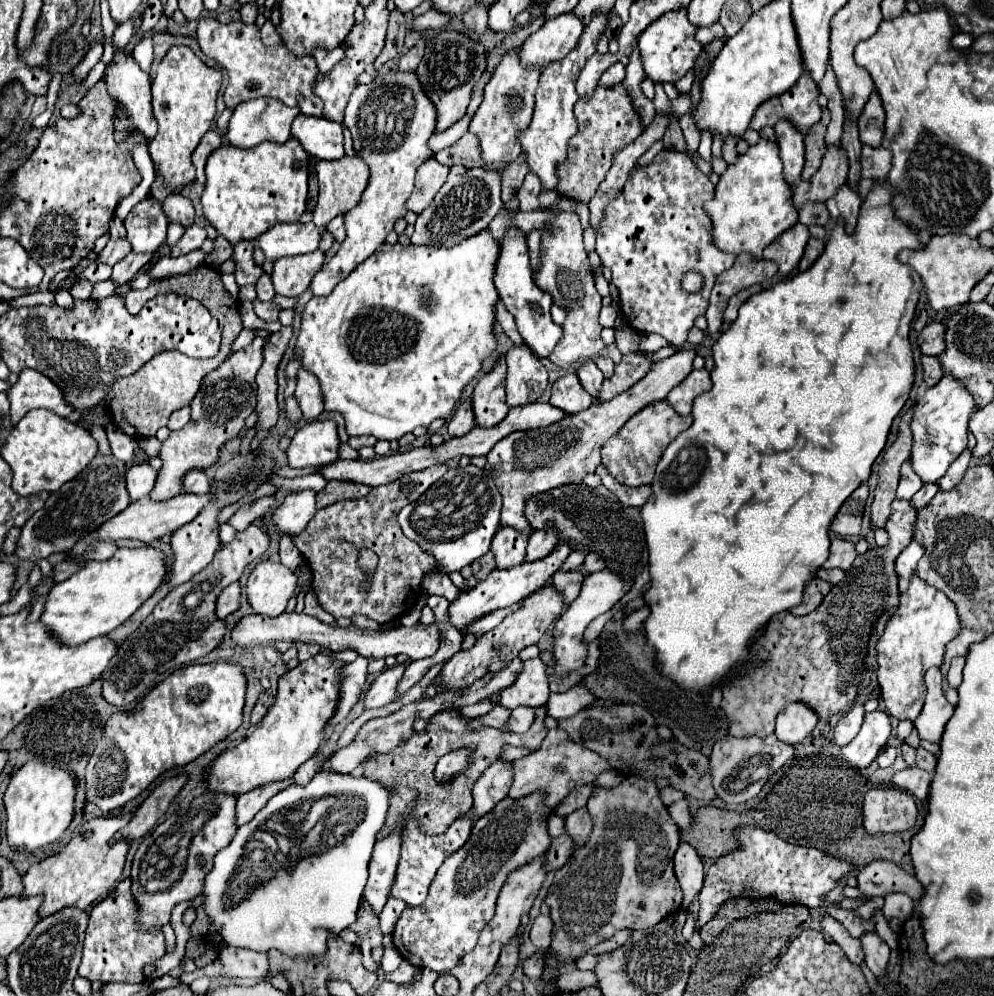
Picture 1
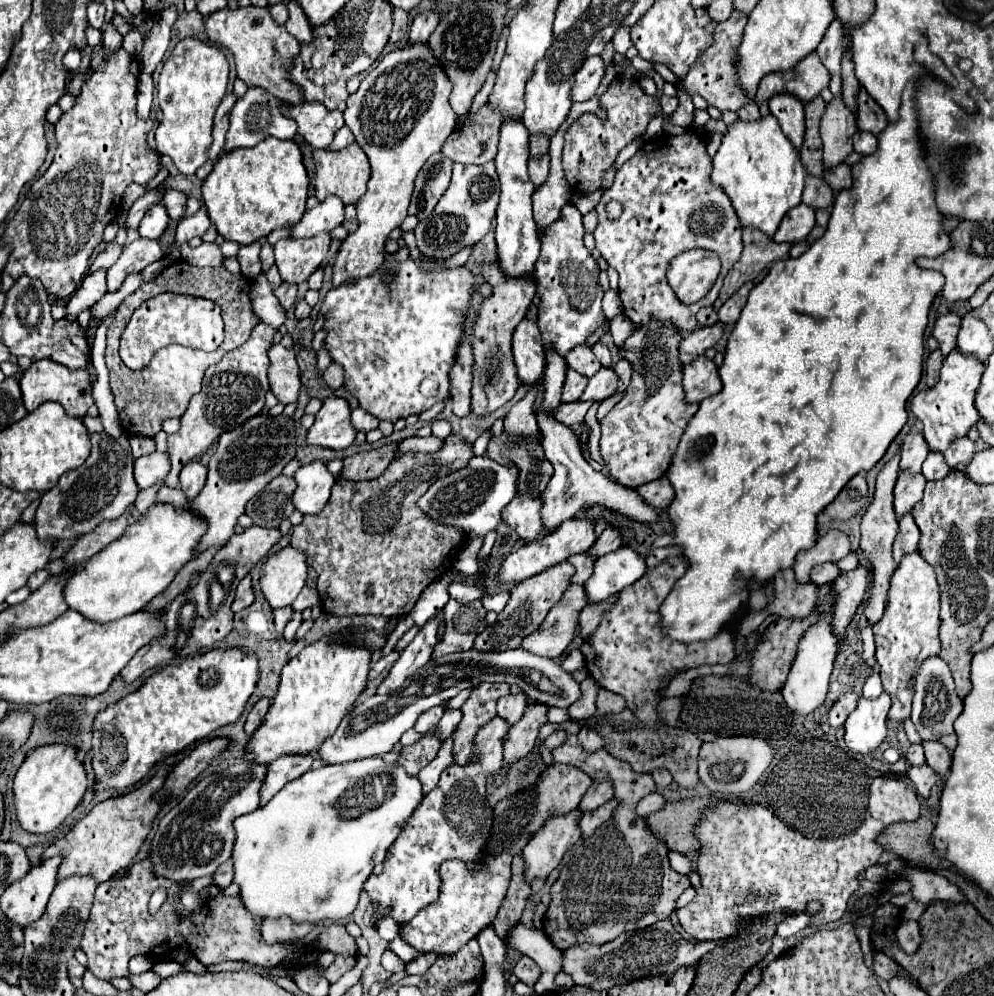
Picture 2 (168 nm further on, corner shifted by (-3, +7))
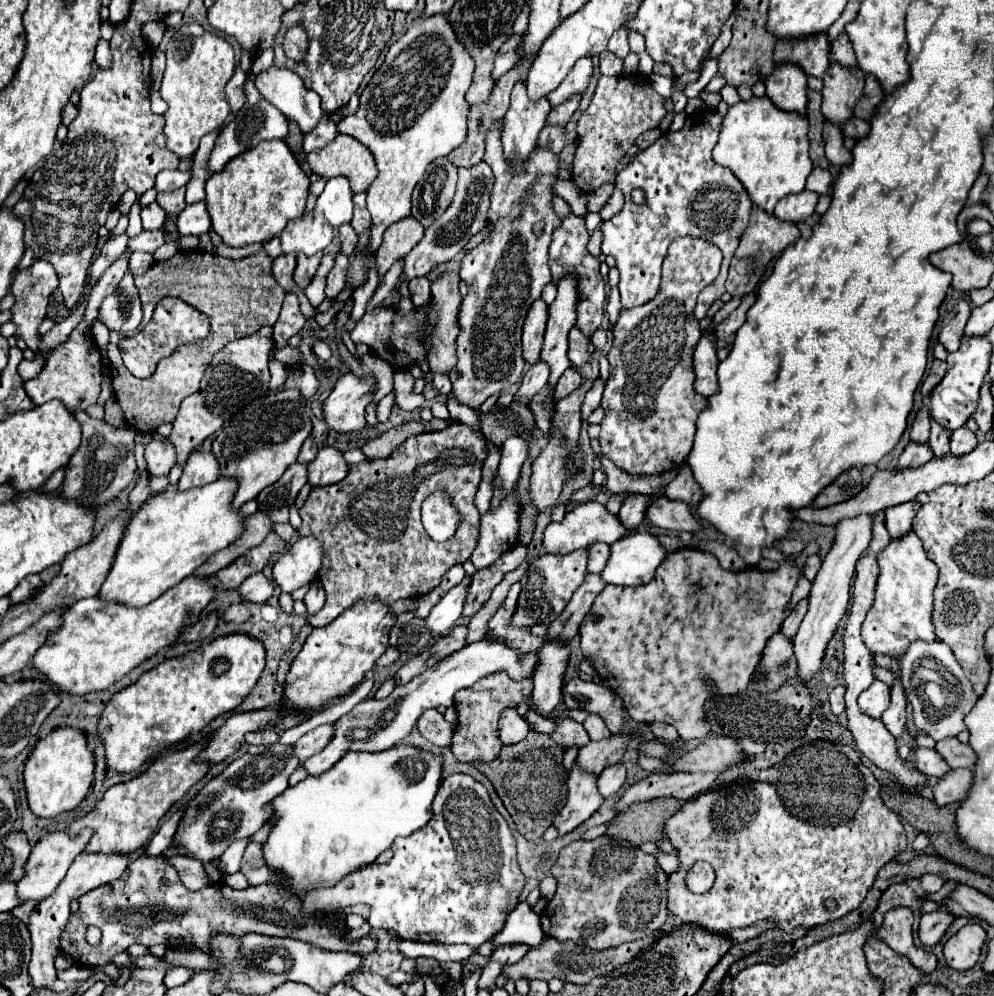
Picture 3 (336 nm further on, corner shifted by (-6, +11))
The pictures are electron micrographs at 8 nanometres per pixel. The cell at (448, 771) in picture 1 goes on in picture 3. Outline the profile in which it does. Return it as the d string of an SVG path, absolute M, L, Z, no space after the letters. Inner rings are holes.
M453 774L443 780L439 794L433 802L433 818L427 826L411 836L393 842L393 858L387 864L371 864L345 876L333 888L311 890L305 894L305 914L335 912L353 904L369 904L369 924L395 932L399 938L415 942L441 942L441 944L469 944L479 946L493 938L505 918L519 904L519 894L525 886L525 876L517 864L515 838L505 818L493 806L483 784L467 774Z

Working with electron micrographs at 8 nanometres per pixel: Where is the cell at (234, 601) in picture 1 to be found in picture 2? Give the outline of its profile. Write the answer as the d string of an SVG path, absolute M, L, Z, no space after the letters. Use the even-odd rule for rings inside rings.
M244 576L238 584L236 598L234 598L234 604L232 604L232 612L242 612L252 602L254 602L254 590L252 590L252 584L250 584L250 576Z

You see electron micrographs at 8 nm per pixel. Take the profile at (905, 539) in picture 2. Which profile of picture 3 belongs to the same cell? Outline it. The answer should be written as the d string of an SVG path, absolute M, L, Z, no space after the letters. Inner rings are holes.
M911 500L885 510L885 526L889 528L891 538L899 538L901 534L911 532L911 522L919 508L921 504L917 500Z

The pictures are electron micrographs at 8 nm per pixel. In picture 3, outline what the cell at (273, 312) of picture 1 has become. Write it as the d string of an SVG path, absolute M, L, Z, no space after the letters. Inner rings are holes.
M301 254L301 258L297 258L297 268L295 268L295 276L293 278L295 278L299 288L307 288L309 286L311 278L313 278L319 262L321 262L321 256L323 254L315 254L315 256L305 258L305 254Z

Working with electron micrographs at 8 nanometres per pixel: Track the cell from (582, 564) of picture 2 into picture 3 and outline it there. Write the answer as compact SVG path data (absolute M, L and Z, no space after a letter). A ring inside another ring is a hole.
M593 544L589 548L589 572L599 574L609 560L609 544Z

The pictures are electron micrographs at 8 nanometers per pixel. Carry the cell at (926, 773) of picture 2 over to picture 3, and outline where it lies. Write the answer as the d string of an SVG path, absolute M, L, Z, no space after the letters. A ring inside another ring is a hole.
M969 768L951 770L945 778L939 778L939 782L933 788L935 804L947 806L947 804L965 800L971 786L973 786L973 778L975 778L975 772L969 770Z

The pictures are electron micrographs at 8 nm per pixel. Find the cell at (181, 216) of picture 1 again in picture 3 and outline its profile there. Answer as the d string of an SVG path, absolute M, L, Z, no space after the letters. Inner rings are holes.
M177 188L173 192L159 192L157 202L167 214L179 214L185 208L185 188Z

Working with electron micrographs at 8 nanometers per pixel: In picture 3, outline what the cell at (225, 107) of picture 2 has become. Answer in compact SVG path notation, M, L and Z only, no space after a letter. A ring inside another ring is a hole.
M237 66L233 78L231 78L231 80L227 82L227 86L225 86L227 100L229 100L233 112L239 112L239 110L243 108L245 100L247 100L247 98L245 98L245 78L247 78L247 74L241 70L241 66Z

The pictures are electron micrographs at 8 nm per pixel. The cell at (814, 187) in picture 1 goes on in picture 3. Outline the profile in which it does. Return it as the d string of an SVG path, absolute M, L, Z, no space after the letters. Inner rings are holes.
M831 62L829 70L823 74L823 116L841 126L847 118L853 116L853 106L863 94L863 84L865 74L859 68L851 70L839 62Z

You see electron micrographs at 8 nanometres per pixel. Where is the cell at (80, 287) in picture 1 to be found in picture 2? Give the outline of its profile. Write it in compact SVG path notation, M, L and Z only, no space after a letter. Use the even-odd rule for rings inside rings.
M114 242L106 244L106 250L98 254L98 258L92 262L92 266L90 266L88 272L96 272L96 270L106 270L106 268L110 268L110 266L118 260L120 252L122 252L122 246L116 246Z

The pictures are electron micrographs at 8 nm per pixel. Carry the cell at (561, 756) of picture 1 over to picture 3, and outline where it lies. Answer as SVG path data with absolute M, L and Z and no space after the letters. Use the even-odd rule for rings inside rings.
M589 714L585 718L585 730L587 730L587 734L589 734L591 740L603 740L603 738L611 736L609 728L605 726L605 722L599 716L595 716L595 714Z

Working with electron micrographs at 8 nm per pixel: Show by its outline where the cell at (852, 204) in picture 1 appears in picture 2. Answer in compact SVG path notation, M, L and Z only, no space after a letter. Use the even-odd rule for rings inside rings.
M840 164L840 166L836 166L836 170L832 168L832 170L828 170L828 172L824 172L824 178L826 178L826 182L830 184L830 188L834 190L834 192L840 192L840 190L850 190L850 186L852 186L852 170L850 170L850 166L848 164Z

